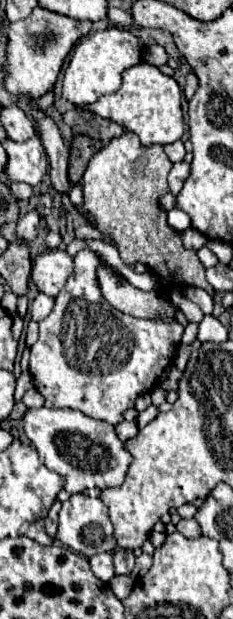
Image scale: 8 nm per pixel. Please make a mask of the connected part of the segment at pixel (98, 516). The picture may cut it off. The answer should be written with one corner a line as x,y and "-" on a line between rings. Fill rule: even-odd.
73,494
67,502
63,502
63,508
59,512
59,532
57,540
83,554
85,558
91,558
99,552
113,552
115,550
115,534
113,534
113,524
109,520
109,510
101,502
101,498
91,498
87,494

